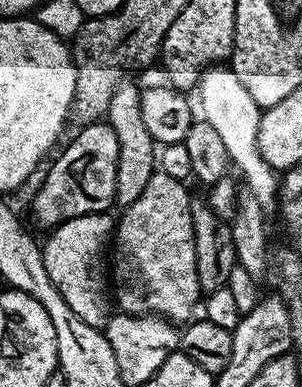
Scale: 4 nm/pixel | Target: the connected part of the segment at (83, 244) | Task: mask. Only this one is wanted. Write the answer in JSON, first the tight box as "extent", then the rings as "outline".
{"extent":[42,213,116,329],"outline":[[[91,213],[66,220],[53,228],[53,234],[42,247],[47,274],[58,287],[59,294],[84,323],[99,329],[107,326],[108,318],[102,297],[102,265],[106,263],[104,247],[115,232],[116,221],[111,217],[108,213]]]}

